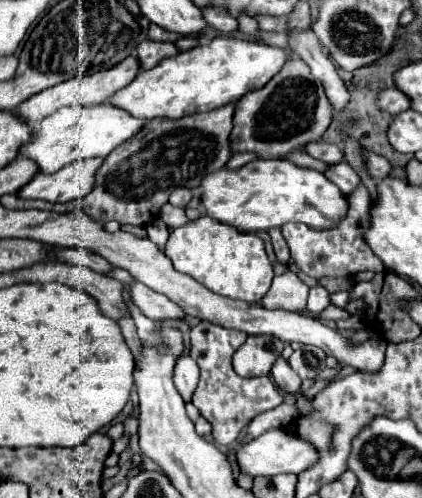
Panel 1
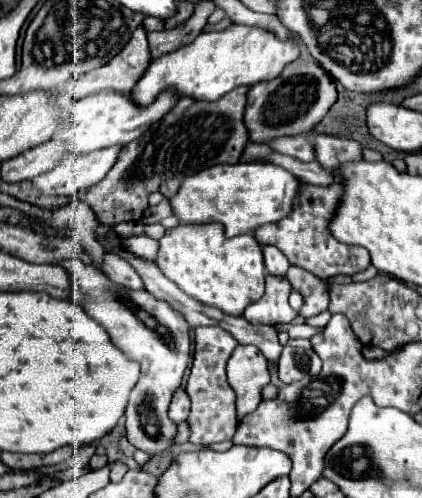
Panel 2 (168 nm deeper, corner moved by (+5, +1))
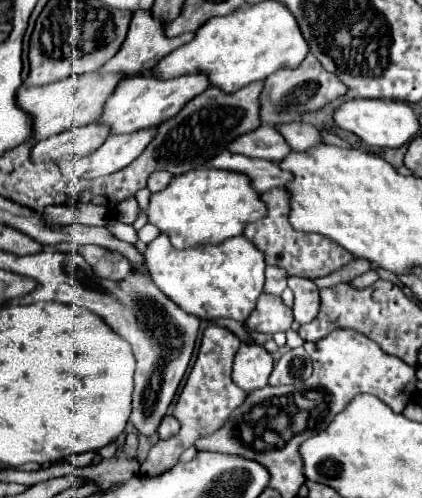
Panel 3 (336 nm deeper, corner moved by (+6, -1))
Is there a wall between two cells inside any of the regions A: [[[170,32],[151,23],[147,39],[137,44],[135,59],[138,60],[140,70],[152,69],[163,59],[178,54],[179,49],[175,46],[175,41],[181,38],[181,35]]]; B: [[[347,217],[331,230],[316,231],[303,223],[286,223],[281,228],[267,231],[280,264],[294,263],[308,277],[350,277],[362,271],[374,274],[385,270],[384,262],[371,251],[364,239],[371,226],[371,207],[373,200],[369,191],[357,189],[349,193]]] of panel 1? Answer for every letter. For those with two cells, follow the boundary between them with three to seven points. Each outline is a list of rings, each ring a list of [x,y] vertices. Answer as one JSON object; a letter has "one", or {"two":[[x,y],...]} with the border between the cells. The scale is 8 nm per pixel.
{"A":{"two":[[147,39],[161,41],[174,42]]},"B":{"two":[[281,228],[280,232],[287,245],[291,261]]}}

